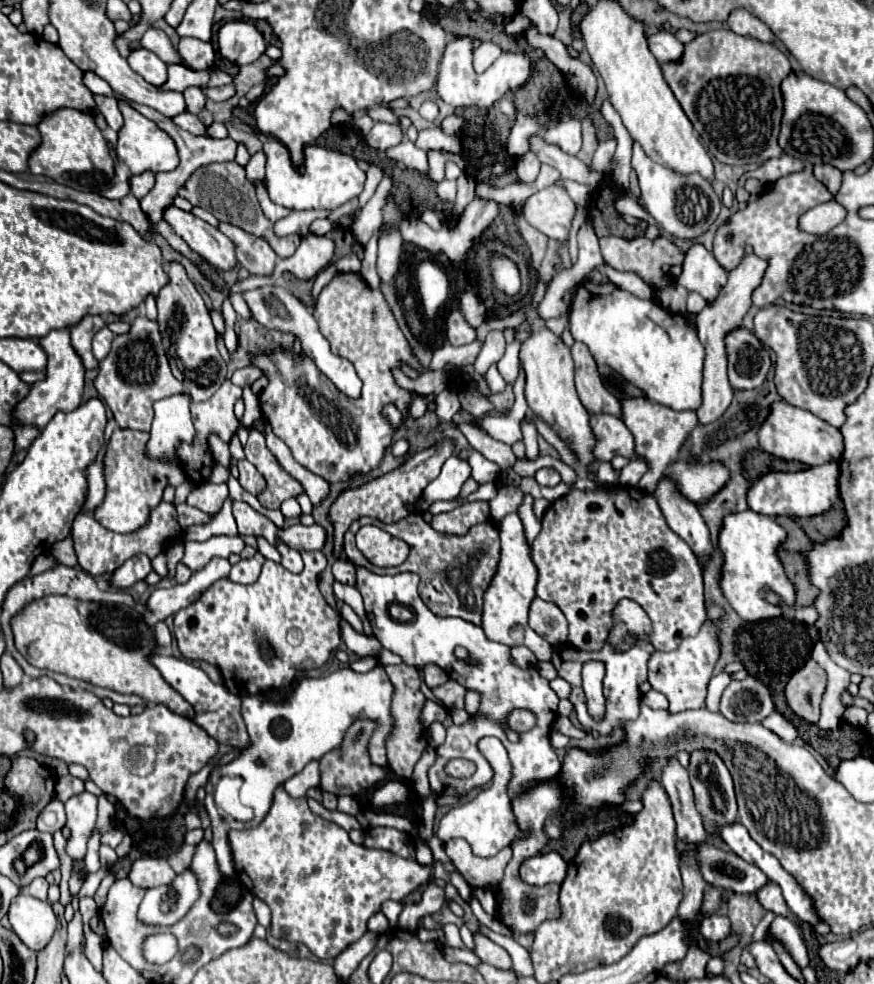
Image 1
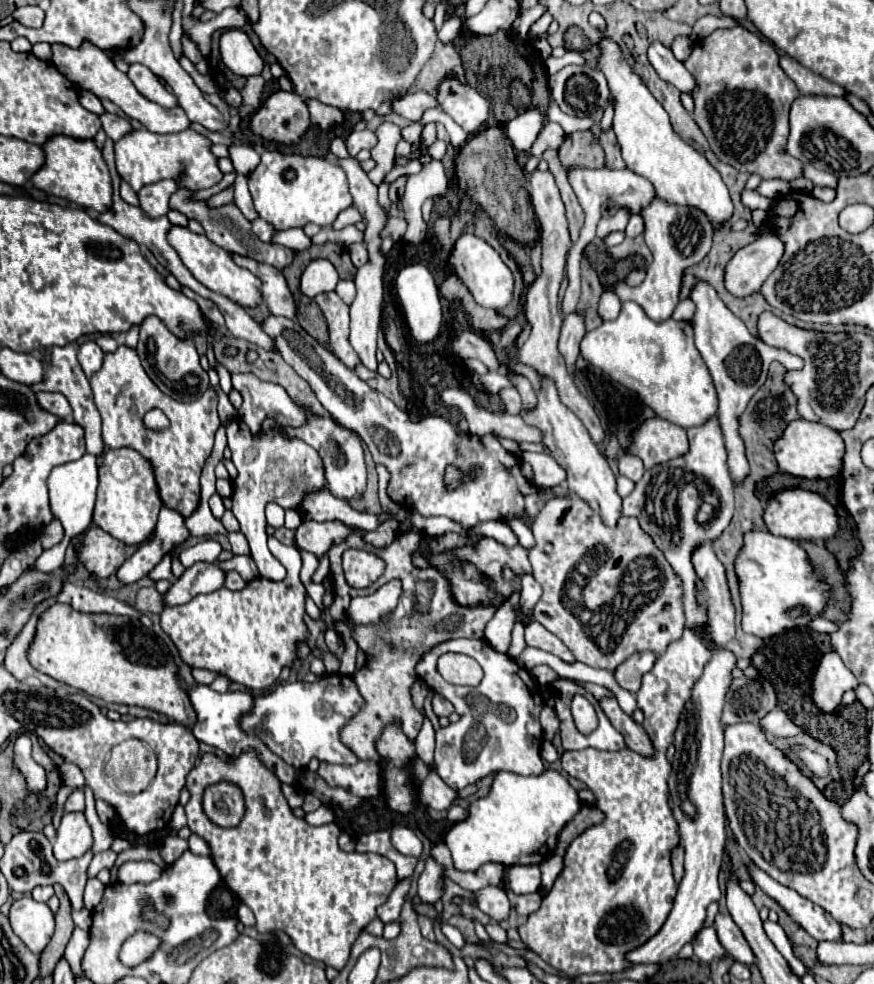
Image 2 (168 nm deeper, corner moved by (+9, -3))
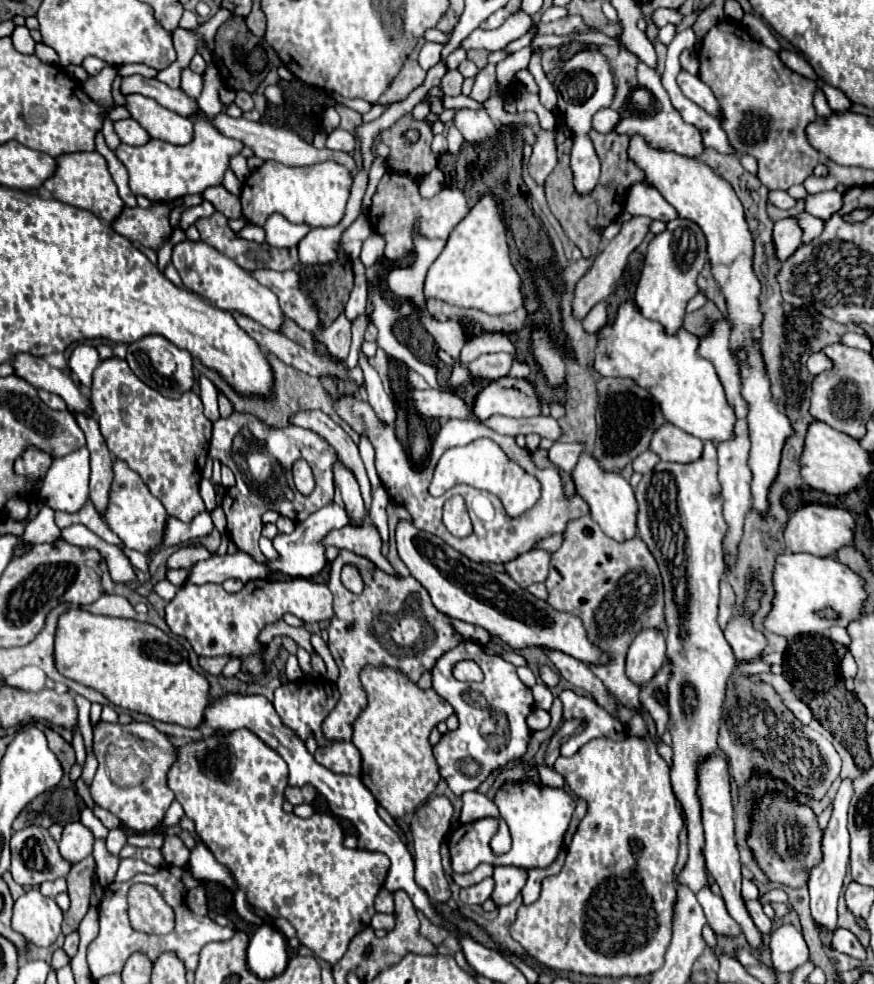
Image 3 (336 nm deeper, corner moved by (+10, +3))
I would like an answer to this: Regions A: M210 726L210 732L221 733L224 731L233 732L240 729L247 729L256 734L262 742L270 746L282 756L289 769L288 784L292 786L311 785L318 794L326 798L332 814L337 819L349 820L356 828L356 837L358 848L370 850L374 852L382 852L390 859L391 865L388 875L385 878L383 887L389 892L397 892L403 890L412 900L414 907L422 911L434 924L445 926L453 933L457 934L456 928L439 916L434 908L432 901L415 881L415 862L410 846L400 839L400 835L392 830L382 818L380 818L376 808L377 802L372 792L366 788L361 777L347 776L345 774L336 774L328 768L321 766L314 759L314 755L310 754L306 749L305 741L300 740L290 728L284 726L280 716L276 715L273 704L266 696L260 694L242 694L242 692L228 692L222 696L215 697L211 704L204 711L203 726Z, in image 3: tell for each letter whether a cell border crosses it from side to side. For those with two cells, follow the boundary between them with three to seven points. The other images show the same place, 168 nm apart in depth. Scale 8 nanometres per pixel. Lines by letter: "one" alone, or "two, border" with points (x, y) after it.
A: one

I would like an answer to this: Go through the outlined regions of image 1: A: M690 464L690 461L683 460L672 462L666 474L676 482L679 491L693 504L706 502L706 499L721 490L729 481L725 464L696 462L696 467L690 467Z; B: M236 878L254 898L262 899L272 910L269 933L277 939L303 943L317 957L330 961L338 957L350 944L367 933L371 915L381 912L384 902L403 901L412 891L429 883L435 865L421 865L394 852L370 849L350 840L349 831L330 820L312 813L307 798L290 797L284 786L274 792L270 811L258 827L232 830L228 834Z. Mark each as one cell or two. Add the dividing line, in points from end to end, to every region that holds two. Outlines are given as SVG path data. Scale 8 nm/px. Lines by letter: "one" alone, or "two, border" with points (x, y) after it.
A: one
B: one

